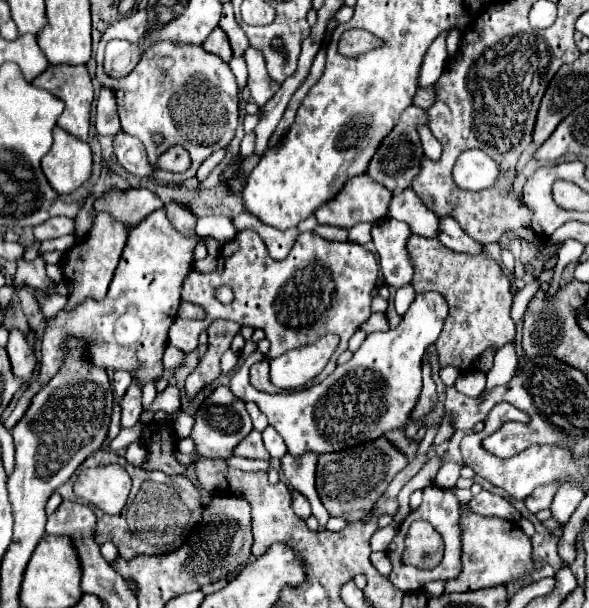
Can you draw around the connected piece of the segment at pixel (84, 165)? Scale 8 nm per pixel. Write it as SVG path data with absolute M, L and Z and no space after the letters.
M56 126L52 150L42 158L42 170L58 194L70 194L90 178L92 150Z

